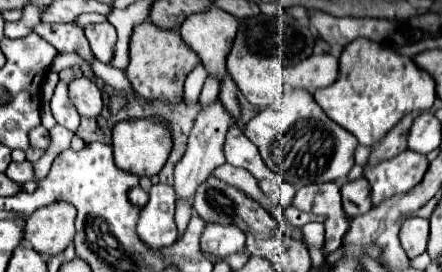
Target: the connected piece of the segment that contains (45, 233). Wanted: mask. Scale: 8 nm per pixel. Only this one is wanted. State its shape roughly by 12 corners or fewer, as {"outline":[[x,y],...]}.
{"outline":[[39,207],[23,237],[41,255],[59,255],[75,237],[75,207]]}

